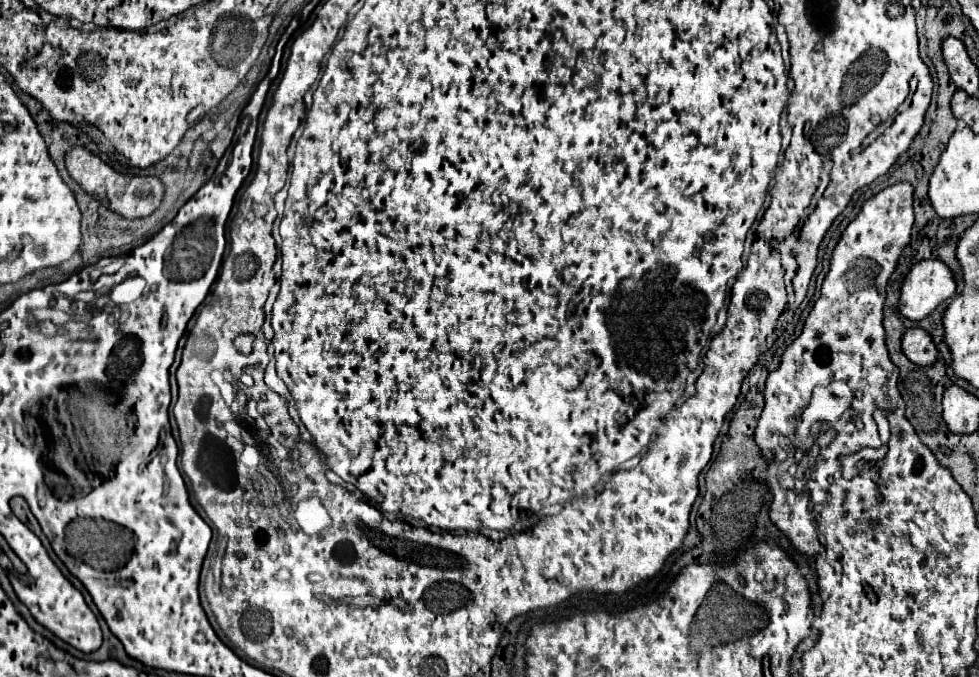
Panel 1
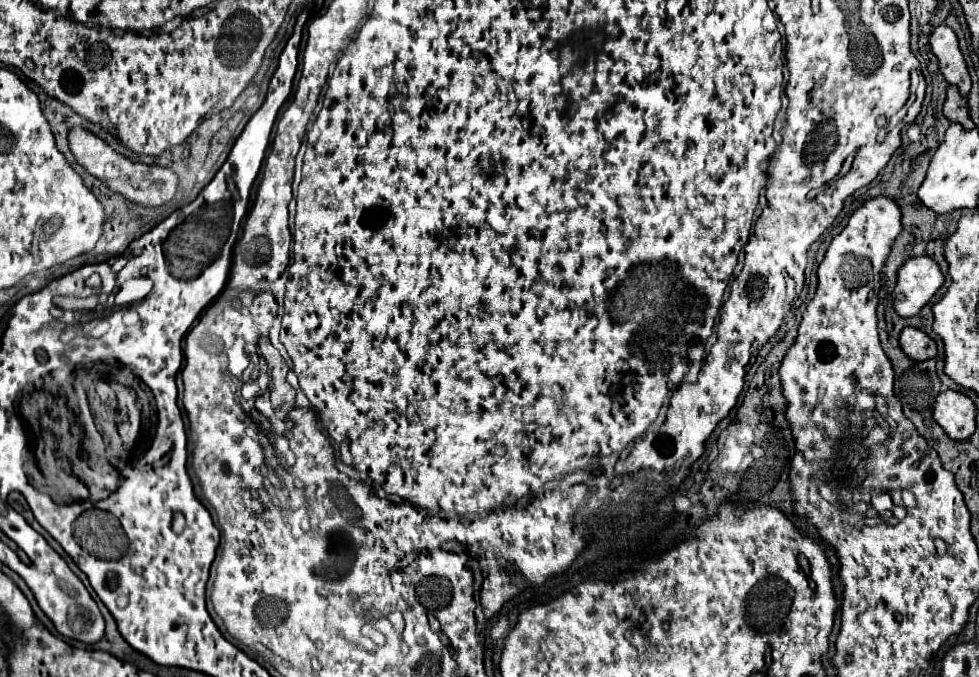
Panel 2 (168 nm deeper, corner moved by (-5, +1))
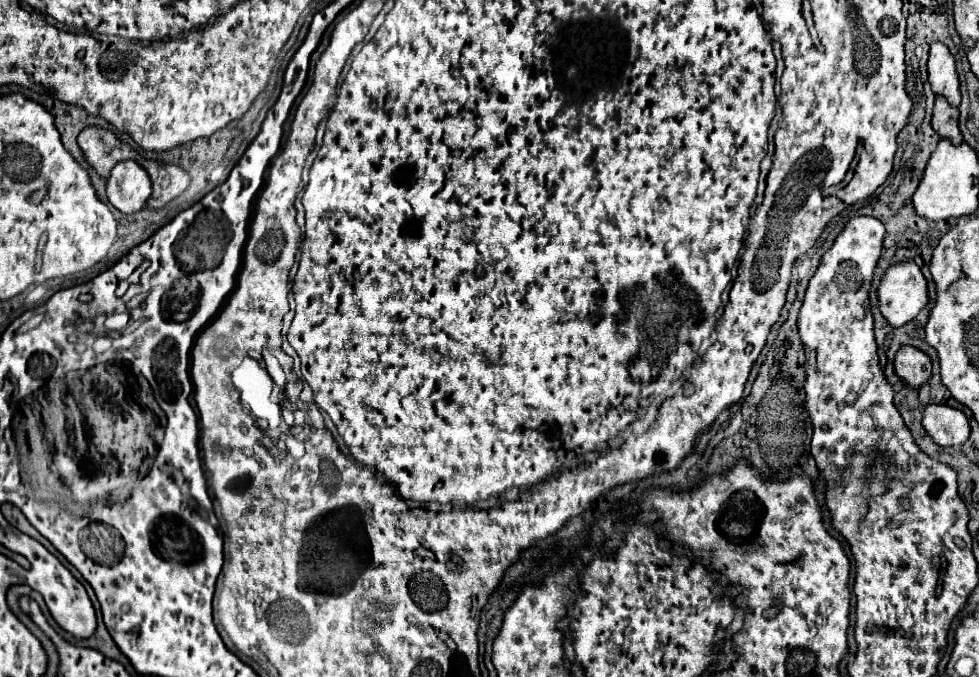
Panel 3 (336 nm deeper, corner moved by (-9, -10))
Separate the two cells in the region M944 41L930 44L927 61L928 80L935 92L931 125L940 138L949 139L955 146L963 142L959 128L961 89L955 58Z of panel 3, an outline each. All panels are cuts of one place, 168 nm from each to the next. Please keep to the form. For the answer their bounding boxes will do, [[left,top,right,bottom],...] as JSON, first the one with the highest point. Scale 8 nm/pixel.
[[927,41,961,107],[931,95,963,146]]

